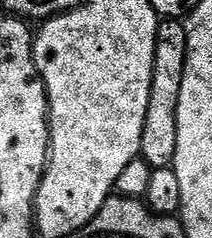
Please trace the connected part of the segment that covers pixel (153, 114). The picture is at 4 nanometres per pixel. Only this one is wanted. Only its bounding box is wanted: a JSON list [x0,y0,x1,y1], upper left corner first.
[141,18,187,170]

